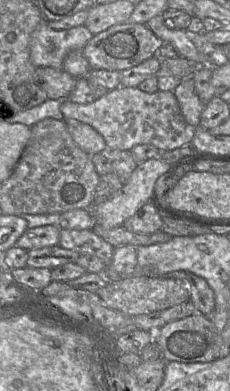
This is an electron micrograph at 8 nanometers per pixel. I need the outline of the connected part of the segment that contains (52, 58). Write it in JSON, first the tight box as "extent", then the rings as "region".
{"extent":[30,20,93,69],"region":[[[44,20],[30,38],[30,60],[36,67],[62,69],[64,59],[71,51],[82,51],[93,34],[84,25],[56,31]]]}

